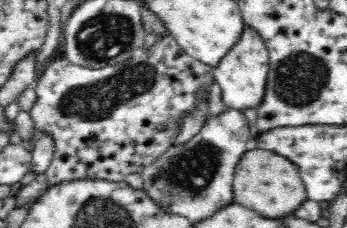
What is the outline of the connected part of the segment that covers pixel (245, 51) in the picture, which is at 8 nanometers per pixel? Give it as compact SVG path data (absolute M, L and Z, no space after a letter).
M244 26L236 44L232 44L220 62L212 67L213 80L221 88L221 100L227 108L256 109L264 98L269 73L269 50L260 33L251 26Z

